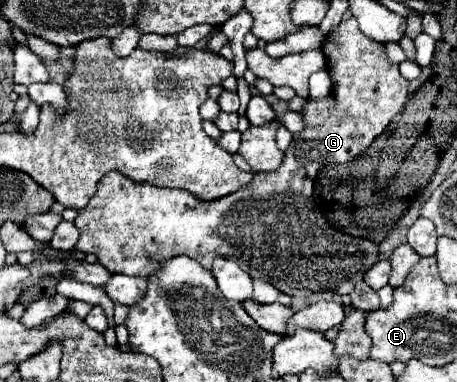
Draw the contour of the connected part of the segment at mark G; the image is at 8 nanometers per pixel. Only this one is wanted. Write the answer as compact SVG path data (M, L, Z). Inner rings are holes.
M356 19L342 21L324 39L322 51L328 59L328 67L332 67L332 75L338 85L332 95L322 101L308 99L306 107L302 109L306 127L302 133L292 137L292 143L284 153L286 157L276 171L256 173L254 179L236 193L212 201L198 199L186 189L164 189L150 183L136 183L120 171L108 171L98 181L96 193L90 203L78 211L74 225L80 231L80 239L74 251L94 253L98 261L112 273L144 277L154 275L168 259L178 255L188 255L206 271L212 271L212 263L216 257L240 257L240 267L254 279L268 281L282 293L288 293L292 297L308 297L318 291L334 291L340 295L350 293L354 285L364 279L366 269L370 269L372 263L380 259L378 245L370 239L346 235L334 229L324 219L324 215L312 201L316 171L324 163L344 164L362 153L374 141L374 137L378 137L386 129L392 117L404 109L404 103L408 99L408 81L400 75L398 65L386 59L382 45L368 39L358 29Z

